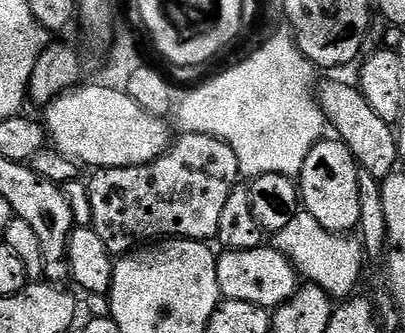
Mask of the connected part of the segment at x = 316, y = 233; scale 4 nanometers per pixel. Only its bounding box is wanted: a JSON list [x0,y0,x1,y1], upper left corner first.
[272,210,366,300]

